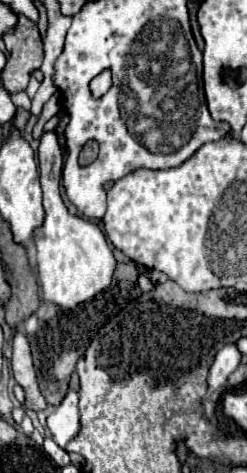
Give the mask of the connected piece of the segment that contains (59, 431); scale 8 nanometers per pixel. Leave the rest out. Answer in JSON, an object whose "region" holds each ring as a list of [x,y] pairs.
{"region":[[[69,391],[67,397],[61,401],[61,405],[55,407],[53,415],[47,419],[47,427],[53,435],[53,441],[59,447],[65,447],[79,431],[79,393]]]}

